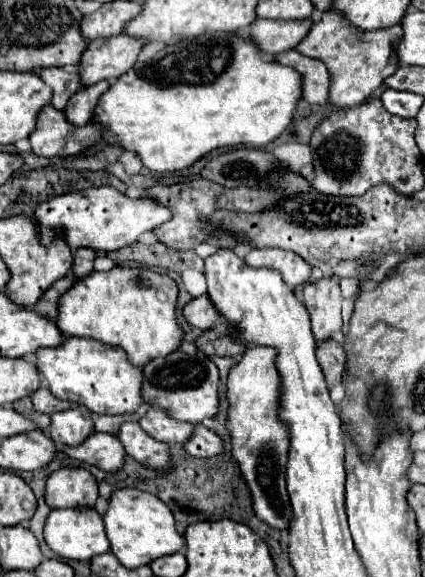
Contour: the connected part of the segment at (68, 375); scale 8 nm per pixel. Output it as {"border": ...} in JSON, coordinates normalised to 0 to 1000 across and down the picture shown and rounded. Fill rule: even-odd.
{"border":[[[153,584],[134,601],[92,605],[82,633],[101,653],[101,667],[134,692],[195,698],[219,716],[294,719],[318,716],[341,698],[332,692],[332,640],[313,636],[280,601],[256,601],[224,588]]]}

